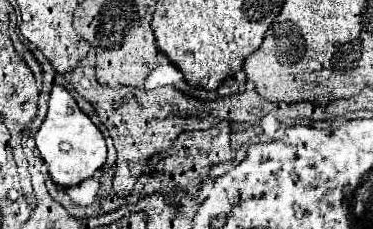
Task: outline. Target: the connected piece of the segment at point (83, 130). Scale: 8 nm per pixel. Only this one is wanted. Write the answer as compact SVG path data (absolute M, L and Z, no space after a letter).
M53 87L49 97L49 111L35 135L37 149L49 167L53 183L61 187L73 187L91 177L97 169L105 165L107 145L101 131L91 123L91 119L77 107L75 99L65 87Z

